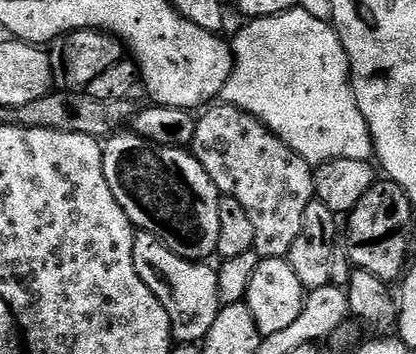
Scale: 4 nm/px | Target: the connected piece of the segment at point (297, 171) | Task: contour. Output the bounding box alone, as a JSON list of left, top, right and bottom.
[191,103,315,259]

